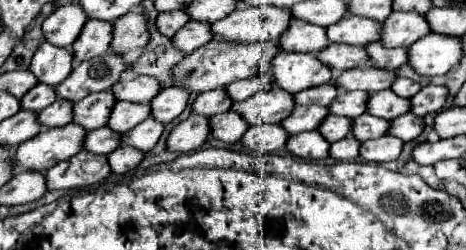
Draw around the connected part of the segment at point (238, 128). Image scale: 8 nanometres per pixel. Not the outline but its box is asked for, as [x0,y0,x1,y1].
[208,111,248,143]

